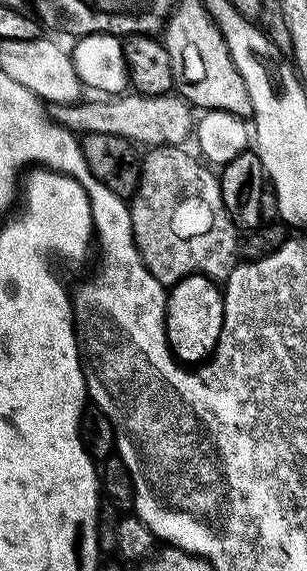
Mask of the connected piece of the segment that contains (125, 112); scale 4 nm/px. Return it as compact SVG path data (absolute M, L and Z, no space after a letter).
M122 93L116 97L102 98L102 100L102 103L82 102L72 108L72 111L74 110L72 126L78 132L111 133L115 137L128 139L134 145L146 143L144 146L149 149L176 147L184 144L186 142L184 139L188 135L190 138L194 134L194 108L176 93L167 95Z

